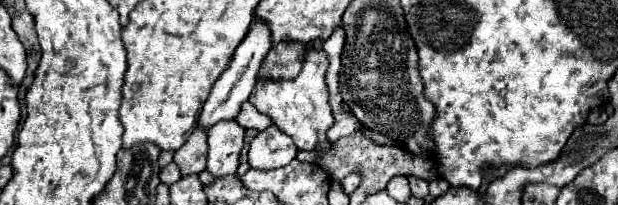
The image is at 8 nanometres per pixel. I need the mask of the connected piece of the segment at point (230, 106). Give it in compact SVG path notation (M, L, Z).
M253 19L253 25L251 25L247 37L235 51L235 57L231 59L229 67L215 81L215 85L203 105L203 111L199 115L199 129L209 131L215 123L219 123L223 119L235 119L235 113L239 113L239 105L249 99L249 95L257 83L259 67L263 63L263 57L269 53L269 49L271 49L271 43L267 41L267 29L263 29L263 25L255 25L255 19Z

